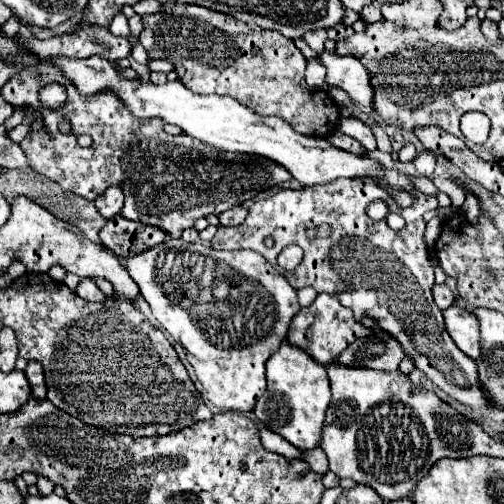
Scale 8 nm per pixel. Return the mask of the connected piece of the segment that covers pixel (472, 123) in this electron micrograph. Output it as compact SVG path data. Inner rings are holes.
M467 112L461 118L461 132L467 140L483 144L489 134L489 118L481 112Z

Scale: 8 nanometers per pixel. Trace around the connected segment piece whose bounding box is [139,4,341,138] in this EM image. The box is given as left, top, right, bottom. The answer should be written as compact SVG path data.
M163 4L161 12L143 16L143 32L139 36L139 42L145 46L149 58L163 58L171 64L181 64L185 68L183 86L195 94L233 96L261 116L281 116L283 120L293 124L297 132L307 136L327 138L337 132L341 108L325 90L307 86L303 78L307 62L293 40L285 38L281 32L263 30L255 24L243 24L233 16L223 16L221 12L199 8L195 4Z

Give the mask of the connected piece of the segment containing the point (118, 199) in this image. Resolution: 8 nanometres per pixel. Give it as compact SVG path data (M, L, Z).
M119 186L107 188L103 194L99 194L99 198L95 200L95 206L107 218L117 216L121 212L121 208L123 208L123 192L121 192L121 188Z

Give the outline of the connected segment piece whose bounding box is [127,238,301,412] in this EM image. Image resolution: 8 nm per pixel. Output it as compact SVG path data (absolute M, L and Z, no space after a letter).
M167 238L159 246L131 256L127 272L159 324L185 348L187 360L205 386L209 400L223 412L251 412L257 398L265 392L265 362L279 350L291 318L301 310L291 284L253 250L223 252L205 244L187 244L179 238Z

